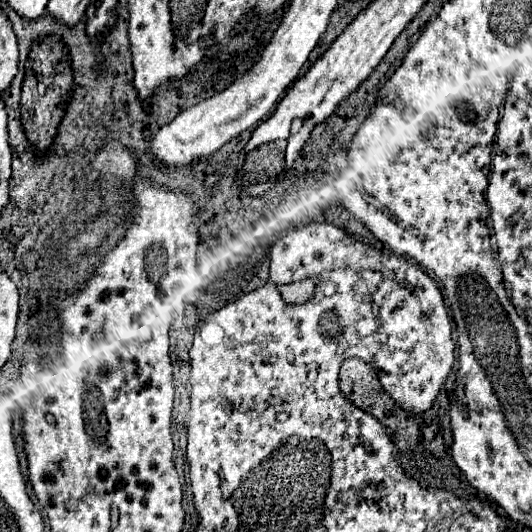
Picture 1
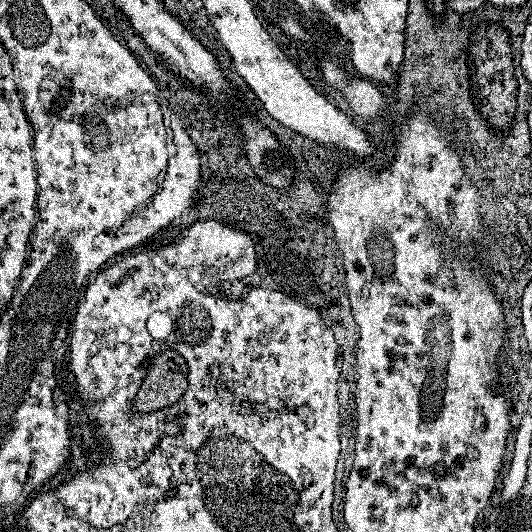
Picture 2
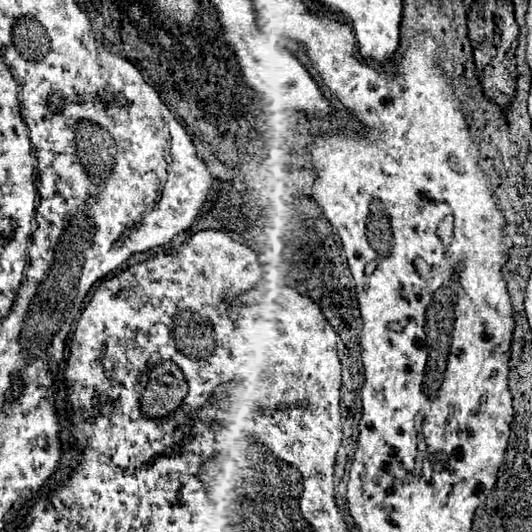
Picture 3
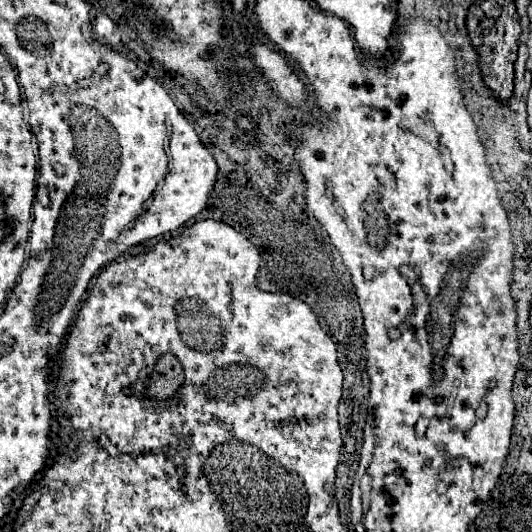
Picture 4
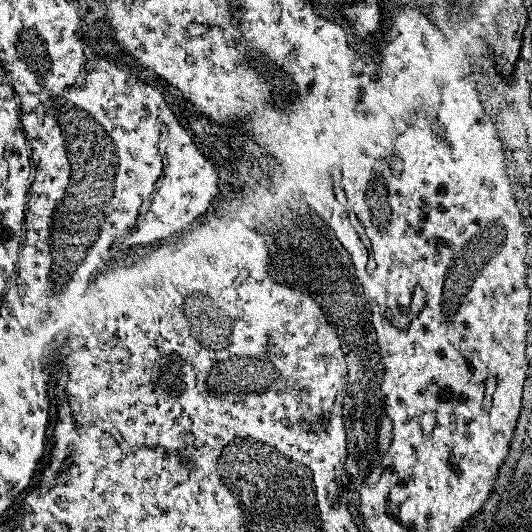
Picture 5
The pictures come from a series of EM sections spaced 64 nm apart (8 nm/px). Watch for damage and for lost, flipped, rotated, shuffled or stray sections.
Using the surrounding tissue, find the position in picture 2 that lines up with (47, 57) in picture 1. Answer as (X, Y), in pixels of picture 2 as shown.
(490, 61)

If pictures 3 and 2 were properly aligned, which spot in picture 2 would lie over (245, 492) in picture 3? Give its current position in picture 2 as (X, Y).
(247, 502)

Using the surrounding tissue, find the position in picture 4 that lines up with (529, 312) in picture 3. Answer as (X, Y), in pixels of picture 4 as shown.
(529, 322)

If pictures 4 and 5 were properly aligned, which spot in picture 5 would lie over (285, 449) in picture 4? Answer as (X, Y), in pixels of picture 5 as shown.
(291, 444)

